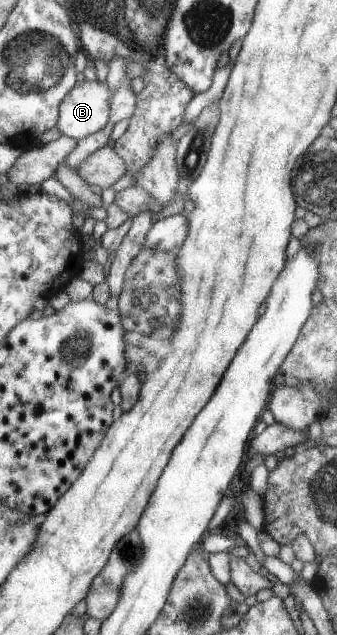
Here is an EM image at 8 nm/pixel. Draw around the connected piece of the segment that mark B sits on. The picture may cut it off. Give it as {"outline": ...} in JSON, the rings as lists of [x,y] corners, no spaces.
{"outline":[[[97,79],[77,82],[60,103],[59,117],[56,121],[60,136],[73,138],[75,141],[89,137],[97,130],[102,130],[108,123],[111,113],[112,92],[106,82]]]}

